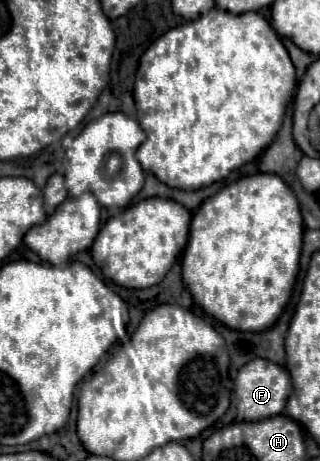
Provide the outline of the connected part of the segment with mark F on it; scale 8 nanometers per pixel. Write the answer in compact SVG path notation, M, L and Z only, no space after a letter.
M261 357L251 359L249 363L245 363L239 369L237 379L235 379L235 389L233 389L237 413L243 421L261 421L261 419L283 413L289 393L291 393L289 373L281 365L267 361L267 359L261 359Z

